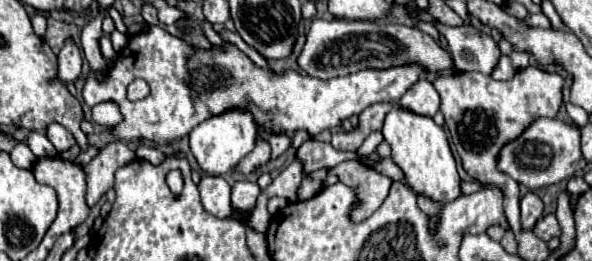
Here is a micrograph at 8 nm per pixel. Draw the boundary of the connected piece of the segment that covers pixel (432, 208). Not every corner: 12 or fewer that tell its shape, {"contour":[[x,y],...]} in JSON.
{"contour":[[418,195],[418,207],[430,217],[434,231],[440,203]]}

